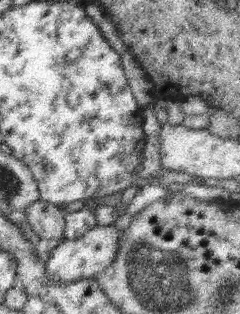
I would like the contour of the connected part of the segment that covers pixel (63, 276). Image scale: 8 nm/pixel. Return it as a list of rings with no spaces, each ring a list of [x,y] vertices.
[[[110,224],[96,225],[76,239],[62,239],[60,244],[51,250],[50,259],[45,262],[46,275],[51,282],[60,285],[93,278],[112,264],[122,236],[123,230],[117,230],[114,224]]]

